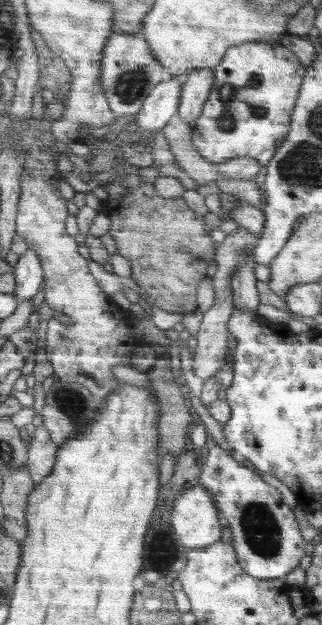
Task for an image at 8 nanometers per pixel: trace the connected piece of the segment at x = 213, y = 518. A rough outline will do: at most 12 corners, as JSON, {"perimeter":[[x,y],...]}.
{"perimeter":[[203,485],[175,499],[171,526],[188,549],[221,541],[223,526]]}

